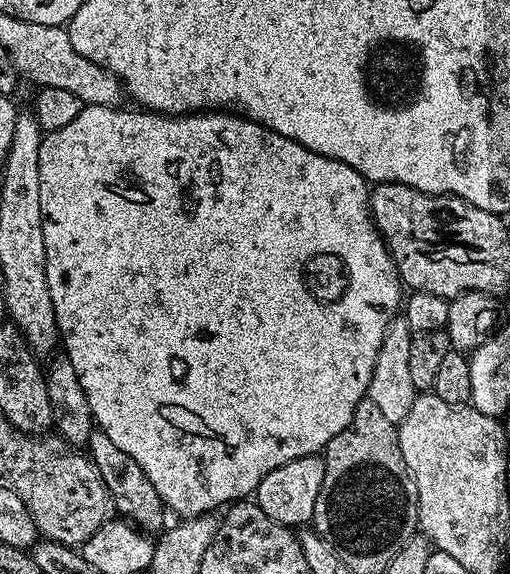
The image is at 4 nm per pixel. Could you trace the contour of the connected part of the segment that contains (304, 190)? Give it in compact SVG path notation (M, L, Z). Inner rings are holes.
M84 106L84 107L83 107L83 110L82 110L82 112L81 112L81 113L80 113L80 114L78 114L78 116L77 116L77 117L75 117L75 119L74 119L74 120L72 120L72 122L71 122L71 123L70 123L70 124L65 124L65 128L57 128L57 130L56 130L56 131L53 131L53 132L51 132L51 133L48 133L48 134L47 134L47 135L46 135L46 137L44 137L44 140L43 140L43 143L42 143L42 144L41 144L41 148L40 148L40 149L39 149L39 168L40 168L40 176L39 176L39 179L40 179L40 180L41 180L41 220L42 220L42 221L43 221L43 239L44 239L44 240L45 240L45 280L46 280L46 281L47 281L47 283L48 283L48 284L49 284L49 296L50 296L50 297L51 297L51 299L52 299L52 300L53 300L53 312L54 312L54 313L55 313L55 323L56 323L56 324L57 324L57 328L58 328L58 329L59 329L59 337L60 337L60 339L61 339L61 350L62 350L62 353L64 353L64 354L66 354L66 355L67 355L67 359L68 359L68 360L69 360L69 364L73 364L73 372L77 372L77 380L81 380L81 388L82 388L82 389L83 389L83 391L84 391L84 392L85 392L85 400L89 400L89 408L90 408L90 409L91 409L91 416L92 416L92 419L93 419L93 422L94 422L94 425L95 425L95 426L96 426L96 427L98 427L98 429L100 429L100 430L102 430L102 431L103 431L103 434L104 434L104 435L105 435L105 436L109 436L109 440L113 440L113 444L117 444L117 448L121 448L121 452L125 452L125 456L131 456L131 457L132 457L132 458L133 458L133 460L135 460L135 461L136 461L136 462L137 462L137 464L139 464L139 465L140 465L140 466L141 466L141 472L145 472L145 476L147 476L147 477L148 477L148 478L149 478L149 484L153 484L153 488L157 488L157 496L161 496L161 500L162 500L162 501L163 501L163 505L164 505L164 507L166 507L166 509L167 509L167 510L168 510L168 511L170 511L170 513L171 513L171 510L172 510L172 512L173 512L173 513L175 513L175 514L176 514L176 515L175 515L175 516L174 516L174 517L175 517L175 518L176 518L176 519L179 519L179 520L186 520L186 519L188 519L188 518L196 518L196 517L197 517L197 516L201 516L201 515L202 515L202 514L210 514L210 513L212 513L212 512L215 512L215 511L218 511L218 509L217 509L217 508L218 508L218 506L220 506L220 508L223 508L223 507L226 507L226 506L227 506L227 505L228 505L228 504L234 504L234 503L236 503L236 502L238 502L238 501L240 501L240 500L243 500L243 499L246 499L246 498L247 498L247 497L248 497L248 496L251 496L251 495L254 495L254 493L255 493L255 490L256 490L256 489L257 489L257 488L258 488L258 486L259 486L259 485L260 485L260 484L261 484L261 480L265 480L265 476L266 476L266 475L267 475L267 474L268 474L268 473L269 473L269 472L273 472L273 468L281 468L281 464L289 464L289 460L297 460L297 459L298 459L298 458L300 458L300 457L301 457L301 456L309 456L309 455L310 455L310 454L319 454L319 453L320 453L320 451L322 451L322 450L323 450L323 449L324 449L324 448L326 448L326 447L327 447L327 445L328 445L328 444L329 444L329 440L333 440L333 436L337 436L337 432L341 432L341 431L342 431L342 430L343 430L343 429L345 429L345 428L346 428L346 426L348 426L348 425L349 425L349 424L350 424L350 422L351 422L351 420L352 420L352 418L354 418L354 417L355 417L355 409L356 409L356 408L357 408L357 404L358 404L358 403L359 403L359 402L360 402L360 400L362 400L362 398L365 398L365 397L367 397L367 389L368 389L368 388L369 388L369 380L370 380L370 379L371 379L371 377L372 377L372 376L373 376L373 364L377 364L377 352L378 352L378 351L379 351L379 349L380 349L380 348L381 348L381 344L382 344L382 343L383 343L383 337L384 337L384 336L385 336L385 332L386 332L386 331L387 331L387 328L388 328L388 326L390 326L390 325L391 325L391 323L392 323L392 321L393 321L393 319L394 319L394 318L395 318L395 317L396 317L396 315L398 315L398 314L399 314L399 313L400 313L400 310L401 310L401 294L400 294L400 298L399 298L399 290L400 290L400 291L401 291L401 283L400 283L400 280L399 280L399 273L398 273L398 272L397 272L397 268L396 268L396 267L395 267L395 262L394 262L394 260L393 260L393 259L392 259L392 258L391 258L391 254L390 254L390 252L388 252L388 250L387 250L387 243L386 243L386 241L385 241L385 239L384 239L384 237L383 237L383 235L382 235L382 234L380 234L380 232L379 232L379 229L377 229L377 227L376 227L376 226L375 226L375 219L374 219L374 218L372 218L372 217L371 217L371 203L370 203L370 201L369 201L369 183L368 183L368 181L367 181L367 179L365 179L365 178L363 178L363 177L362 177L362 176L360 176L360 174L358 174L358 173L357 173L357 171L356 171L356 170L354 170L354 169L353 169L353 168L349 168L349 164L341 164L341 163L340 163L340 162L338 162L338 161L337 161L337 160L333 160L333 159L332 159L332 158L326 158L326 157L325 157L325 156L321 156L321 155L320 155L320 154L318 154L318 153L317 153L317 152L313 152L313 151L312 151L312 150L310 150L310 149L309 149L309 148L305 148L305 147L304 147L304 146L302 146L302 145L301 145L301 144L297 144L297 143L296 143L296 142L294 142L294 141L293 141L293 140L289 140L289 139L288 139L288 138L286 138L286 137L285 137L285 136L281 136L281 135L280 135L280 134L278 134L278 133L277 133L277 132L273 132L273 131L272 131L272 130L270 130L270 129L269 129L269 128L265 128L265 127L264 127L264 126L262 126L262 125L261 125L261 124L257 124L257 123L256 123L256 122L253 122L253 121L251 121L251 119L250 119L250 118L244 118L244 117L242 117L242 116L240 116L240 115L238 115L238 114L236 114L236 113L234 113L234 112L200 112L200 113L198 113L198 114L180 114L180 115L178 115L178 116L172 116L172 115L169 115L169 114L156 114L156 113L154 113L154 112L144 112L144 111L143 111L143 110L142 110L142 109L139 109L139 108L130 108L130 109L131 109L131 110L123 110L123 109L124 109L124 108L120 108L120 107L119 107L119 106Z

